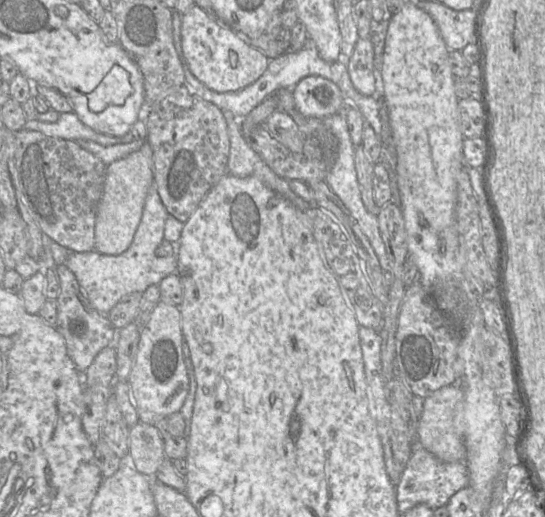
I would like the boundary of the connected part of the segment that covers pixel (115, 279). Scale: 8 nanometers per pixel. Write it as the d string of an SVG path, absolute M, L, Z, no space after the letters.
M153 184L145 199L141 220L133 241L126 251L119 255L105 255L95 250L70 253L62 265L75 275L84 296L95 310L108 314L123 297L135 292L143 292L150 285L159 285L163 278L176 273L177 258L174 255L159 257L155 254L164 240L165 221L168 215Z

